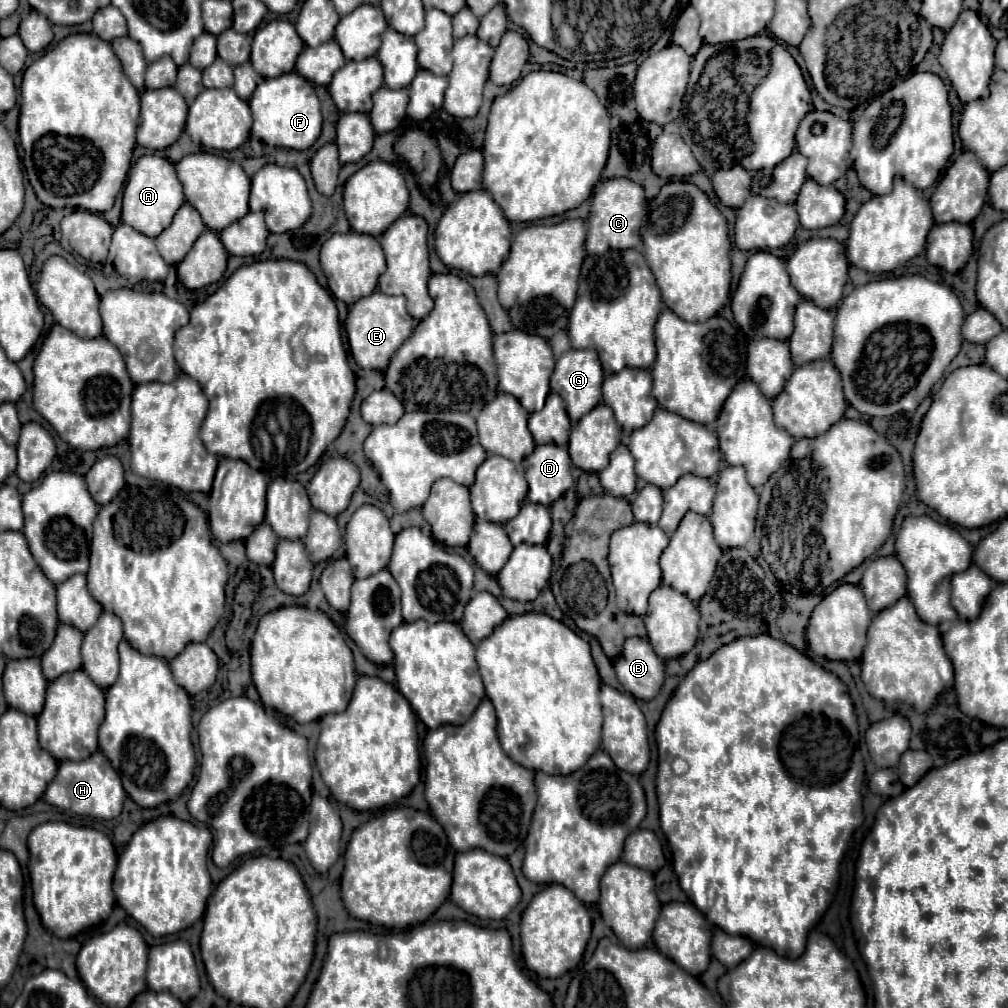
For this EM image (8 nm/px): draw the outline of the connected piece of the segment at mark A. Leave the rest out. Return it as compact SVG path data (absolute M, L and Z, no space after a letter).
M142 156L132 170L128 172L124 186L124 202L122 202L122 222L138 228L138 232L146 232L146 236L156 238L164 228L170 226L174 212L184 204L182 182L174 172L174 164L160 156Z

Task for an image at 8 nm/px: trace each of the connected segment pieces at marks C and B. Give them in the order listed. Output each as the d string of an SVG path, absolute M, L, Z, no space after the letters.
M628 178L602 180L592 196L590 216L588 216L588 234L586 234L586 252L602 254L608 250L626 250L640 244L640 224L646 214L646 196L644 188Z
M628 638L624 642L624 648L620 656L614 660L614 670L620 680L620 684L636 698L640 700L652 700L658 690L664 684L664 660L656 656L656 652L650 648L650 642L646 638Z

